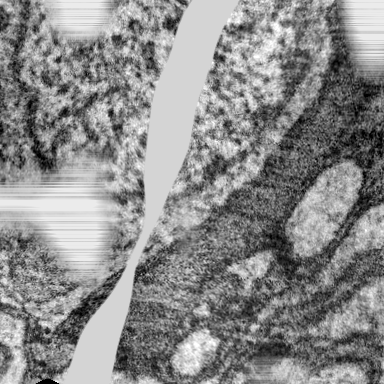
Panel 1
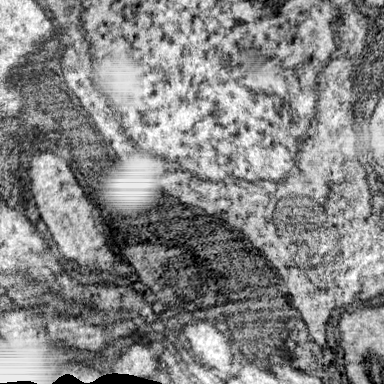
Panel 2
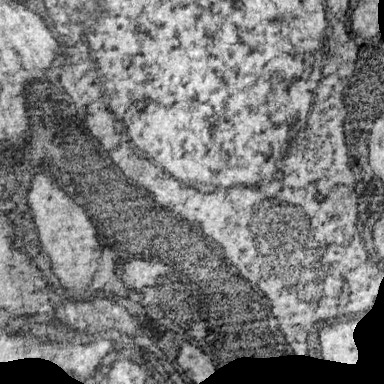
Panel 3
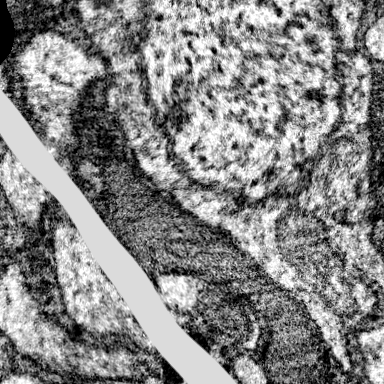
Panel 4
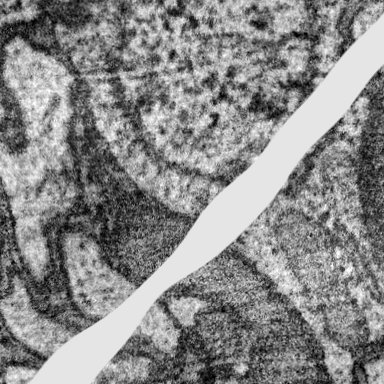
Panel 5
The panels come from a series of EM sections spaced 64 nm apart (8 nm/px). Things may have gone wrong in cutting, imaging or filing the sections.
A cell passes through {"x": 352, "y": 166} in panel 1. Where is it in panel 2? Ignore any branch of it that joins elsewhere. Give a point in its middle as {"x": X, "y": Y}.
{"x": 77, "y": 228}

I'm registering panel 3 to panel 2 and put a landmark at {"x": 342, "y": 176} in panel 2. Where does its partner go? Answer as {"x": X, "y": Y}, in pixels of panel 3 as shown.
{"x": 334, "y": 182}

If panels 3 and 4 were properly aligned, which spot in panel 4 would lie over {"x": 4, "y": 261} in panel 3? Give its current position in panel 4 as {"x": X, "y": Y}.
{"x": 19, "y": 287}

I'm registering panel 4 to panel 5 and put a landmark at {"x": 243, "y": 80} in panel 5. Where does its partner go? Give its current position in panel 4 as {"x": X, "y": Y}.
{"x": 268, "y": 90}

